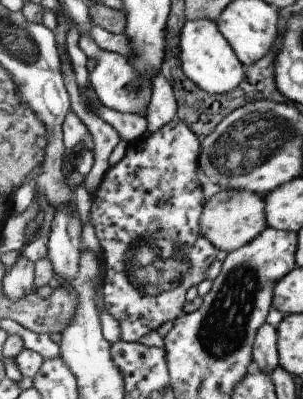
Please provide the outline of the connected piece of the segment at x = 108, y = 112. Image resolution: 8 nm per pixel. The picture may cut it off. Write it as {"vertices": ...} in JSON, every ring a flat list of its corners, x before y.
{"vertices":[[90,79,88,88,82,91,82,98,95,116,112,125,128,143,148,133,148,121,145,115,126,114,107,107,100,100,96,87,90,83]]}

